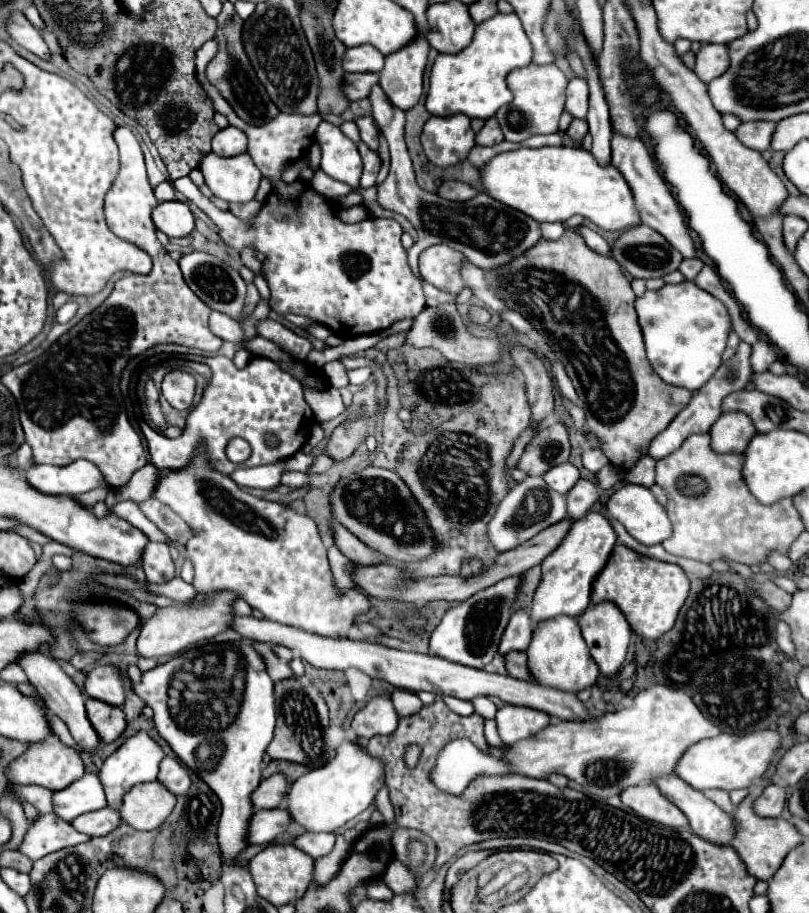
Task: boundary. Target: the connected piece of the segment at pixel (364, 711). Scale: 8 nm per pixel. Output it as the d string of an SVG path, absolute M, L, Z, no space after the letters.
M371 698L365 708L361 708L351 722L351 730L357 738L373 738L377 734L391 734L397 728L397 712L393 702L387 698Z

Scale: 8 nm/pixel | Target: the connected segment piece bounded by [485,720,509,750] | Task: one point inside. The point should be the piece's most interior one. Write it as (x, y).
(491, 734)

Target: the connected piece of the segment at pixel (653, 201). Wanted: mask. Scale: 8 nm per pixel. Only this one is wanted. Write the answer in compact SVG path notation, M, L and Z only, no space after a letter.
M613 132L611 150L613 150L613 154L611 154L613 166L619 168L619 172L623 174L623 178L631 186L631 192L633 192L641 222L645 226L657 230L661 236L665 236L667 242L683 254L683 258L695 258L695 244L693 244L693 240L691 240L691 236L687 232L685 218L683 218L683 214L679 210L679 204L671 196L665 180L657 174L655 162L651 158L651 154L647 152L645 144L639 138L625 138L625 136L619 136L619 134Z

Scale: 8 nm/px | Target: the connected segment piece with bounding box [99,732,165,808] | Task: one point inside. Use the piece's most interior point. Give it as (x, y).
(137, 761)

